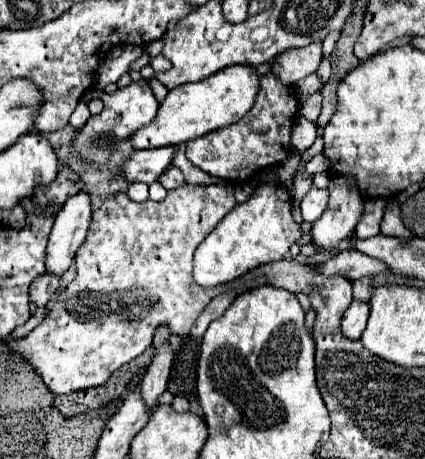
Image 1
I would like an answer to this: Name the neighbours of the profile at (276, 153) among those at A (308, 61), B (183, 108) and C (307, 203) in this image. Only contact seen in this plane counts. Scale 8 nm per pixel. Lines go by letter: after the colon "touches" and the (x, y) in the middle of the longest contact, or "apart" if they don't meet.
A: touches (281, 80)
B: touches (233, 122)
C: apart

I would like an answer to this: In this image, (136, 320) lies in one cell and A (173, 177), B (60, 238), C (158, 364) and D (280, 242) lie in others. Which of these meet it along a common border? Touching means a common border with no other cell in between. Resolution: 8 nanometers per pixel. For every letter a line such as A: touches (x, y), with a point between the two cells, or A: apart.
A: touches (176, 187)
B: touches (85, 238)
C: touches (156, 329)
D: touches (200, 243)

